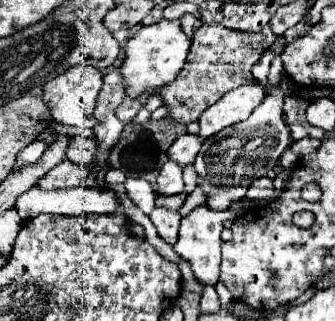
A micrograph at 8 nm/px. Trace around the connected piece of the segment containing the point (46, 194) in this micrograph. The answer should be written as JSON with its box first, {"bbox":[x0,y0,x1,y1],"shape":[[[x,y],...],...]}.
{"bbox":[16,186,116,220],"shape":[[[34,186],[32,190],[18,196],[16,206],[22,220],[36,218],[40,212],[48,214],[68,214],[68,216],[80,216],[80,214],[92,214],[92,212],[106,212],[112,214],[116,210],[116,200],[112,190],[100,190],[100,188],[62,188],[62,190],[42,190]]]}

